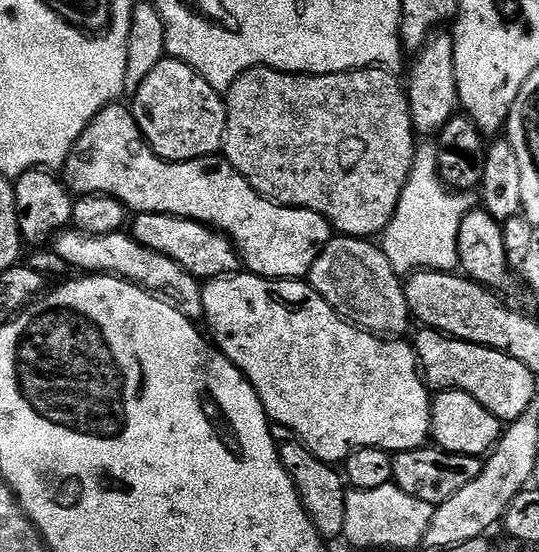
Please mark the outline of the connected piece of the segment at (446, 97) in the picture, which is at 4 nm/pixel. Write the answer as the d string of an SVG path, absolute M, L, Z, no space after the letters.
M451 33L433 34L411 61L412 71L408 74L408 82L406 78L406 93L410 104L412 128L420 136L439 135L449 120L461 109L458 80L454 68L454 40Z

